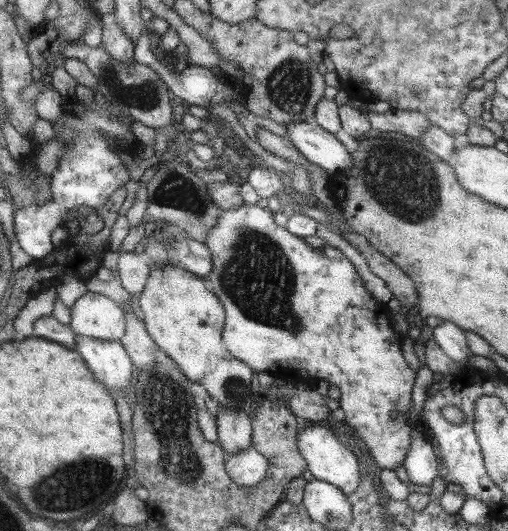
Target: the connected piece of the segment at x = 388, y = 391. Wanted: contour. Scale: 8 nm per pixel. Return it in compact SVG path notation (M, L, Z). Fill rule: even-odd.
M263 203L255 205L242 205L239 209L231 211L223 211L216 222L216 226L210 230L210 234L206 234L206 247L212 255L212 272L207 276L205 282L209 284L209 288L220 297L220 303L224 304L226 311L226 326L223 331L223 342L227 344L228 351L231 352L236 359L243 360L251 368L255 368L257 373L260 371L268 371L275 378L288 379L295 385L308 383L310 379L324 379L328 383L334 383L341 391L340 405L346 414L344 423L352 428L354 435L362 438L366 442L366 446L370 450L370 455L374 458L378 471L384 469L398 469L404 465L404 460L408 455L408 450L412 445L412 430L414 425L408 425L408 409L412 403L412 387L414 387L414 379L417 375L413 369L410 369L402 357L402 349L400 349L400 335L390 327L388 321L388 307L386 303L378 303L376 299L372 299L372 295L368 295L368 290L364 288L358 269L354 269L354 264L347 256L338 248L332 246L322 246L313 248L304 242L297 235L292 235L286 227L277 225L274 222L273 213L267 209ZM397 411L402 413L396 419L392 419L391 413Z

